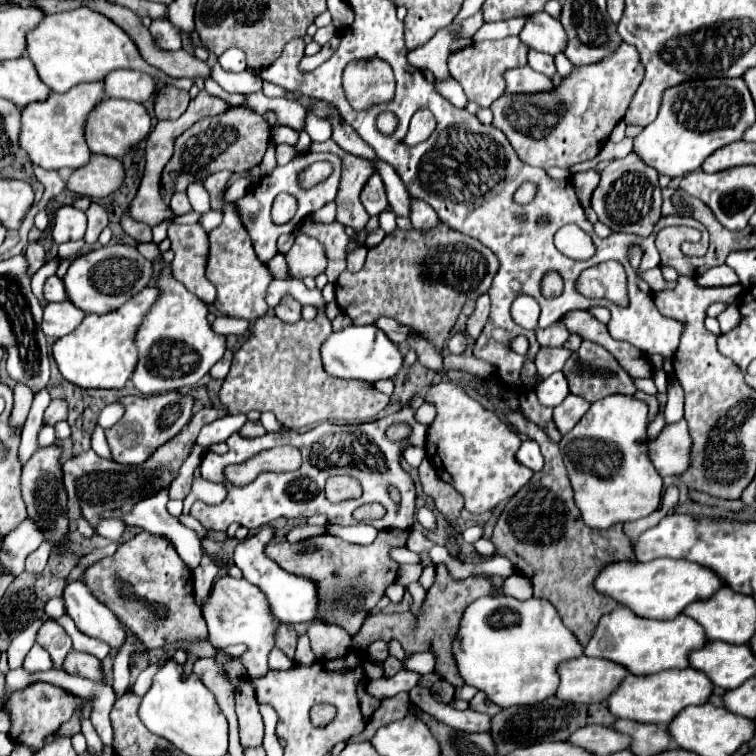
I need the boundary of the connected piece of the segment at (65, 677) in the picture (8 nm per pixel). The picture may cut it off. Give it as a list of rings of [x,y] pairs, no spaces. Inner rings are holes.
[[[46,670],[44,680],[52,682],[64,690],[78,694],[80,698],[92,698],[92,716],[90,722],[94,724],[100,740],[112,748],[114,730],[110,726],[110,712],[116,702],[116,694],[112,687],[105,683],[90,682],[86,678],[76,678],[72,674],[64,674],[62,670]]]

